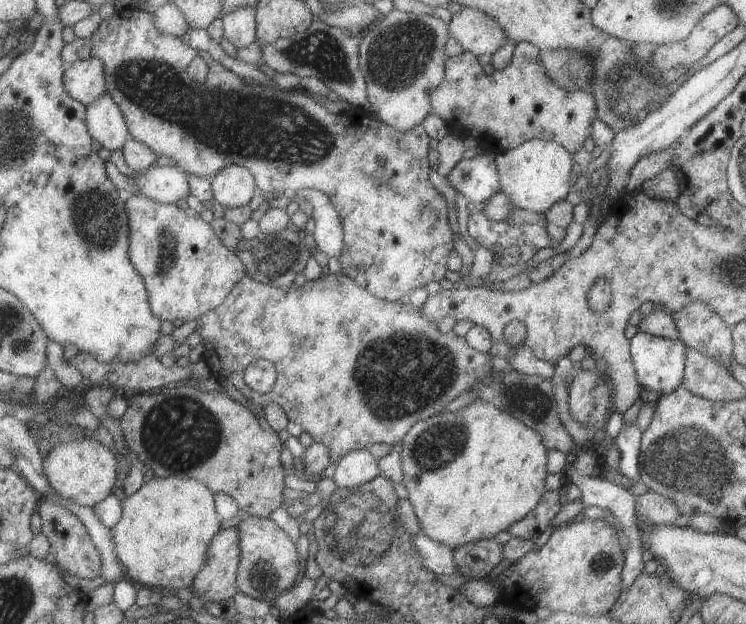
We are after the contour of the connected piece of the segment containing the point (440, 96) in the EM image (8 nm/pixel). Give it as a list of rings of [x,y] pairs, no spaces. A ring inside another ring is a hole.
[[[528,41],[519,42],[515,45],[513,58],[510,60],[510,64],[508,64],[508,66],[506,66],[503,70],[494,70],[492,74],[486,74],[484,72],[483,67],[478,62],[478,57],[470,51],[463,51],[457,56],[447,57],[445,69],[446,72],[442,84],[440,84],[440,86],[436,86],[436,88],[430,92],[430,100],[433,111],[438,114],[444,122],[448,122],[452,131],[460,132],[461,137],[463,137],[463,135],[473,136],[477,140],[479,147],[483,147],[493,153],[498,153],[500,151],[512,150],[513,148],[516,148],[516,146],[524,144],[524,142],[538,138],[556,142],[559,145],[562,145],[571,155],[573,155],[583,148],[582,144],[584,144],[586,138],[592,134],[593,122],[597,119],[595,96],[593,93],[584,92],[584,90],[574,90],[574,92],[568,92],[568,90],[560,88],[558,84],[554,84],[554,82],[550,80],[550,76],[546,74],[546,70],[544,70],[544,66],[542,66],[542,62],[540,62],[539,48]]]

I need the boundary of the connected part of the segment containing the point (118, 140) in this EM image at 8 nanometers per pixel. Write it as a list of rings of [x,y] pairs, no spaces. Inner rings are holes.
[[[108,93],[86,106],[84,122],[92,140],[110,151],[122,149],[130,137],[124,115]]]

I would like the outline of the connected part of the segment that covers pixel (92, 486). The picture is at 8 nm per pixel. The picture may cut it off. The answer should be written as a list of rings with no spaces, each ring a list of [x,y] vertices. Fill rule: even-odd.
[[[81,437],[70,442],[60,442],[52,447],[43,459],[44,476],[50,486],[60,494],[64,500],[72,500],[78,506],[93,508],[102,502],[116,484],[118,460],[114,452],[91,437]]]

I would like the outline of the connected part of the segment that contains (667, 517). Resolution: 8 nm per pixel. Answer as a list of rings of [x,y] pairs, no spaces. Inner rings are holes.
[[[654,491],[636,497],[637,518],[654,524],[673,524],[680,510],[670,498]]]

